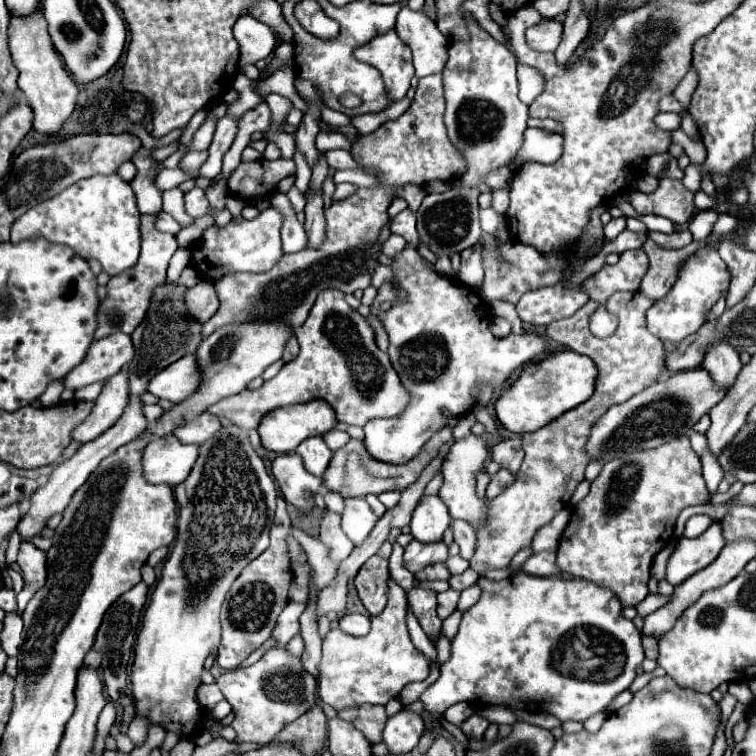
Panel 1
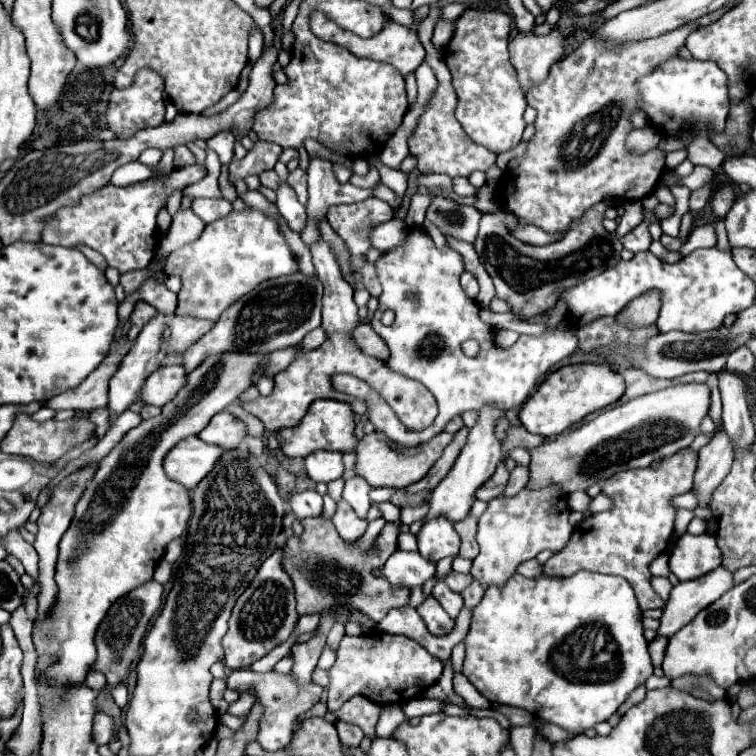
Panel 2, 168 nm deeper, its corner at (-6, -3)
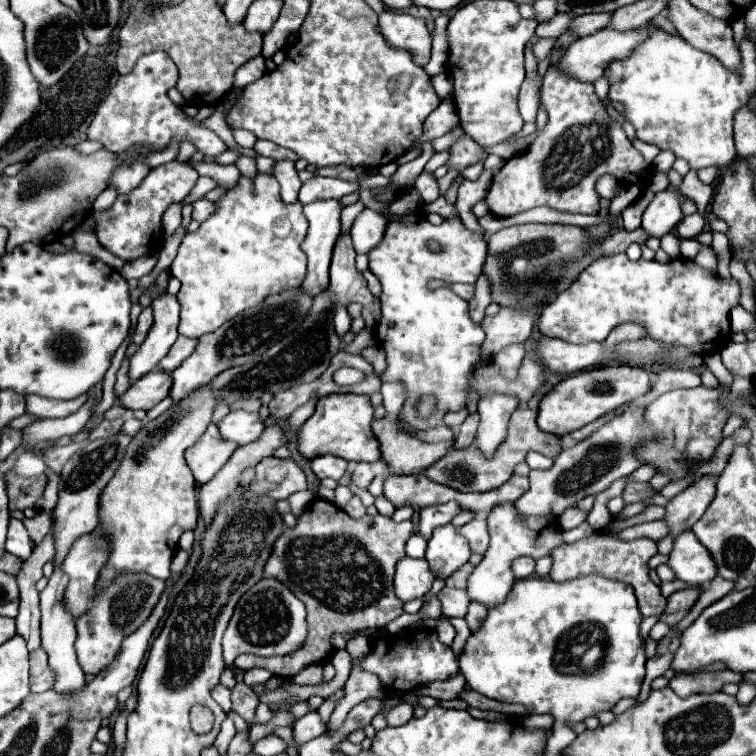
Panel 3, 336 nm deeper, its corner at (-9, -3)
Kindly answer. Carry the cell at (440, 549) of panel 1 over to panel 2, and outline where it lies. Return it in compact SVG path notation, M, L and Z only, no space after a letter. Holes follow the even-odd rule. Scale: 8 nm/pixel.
M396 550L384 564L384 576L394 586L420 586L436 574L436 564L424 558L420 552Z

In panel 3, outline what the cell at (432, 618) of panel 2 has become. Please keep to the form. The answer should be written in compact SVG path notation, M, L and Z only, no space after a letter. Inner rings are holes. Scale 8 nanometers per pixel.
M441 616L441 620L439 620L439 624L437 624L435 632L439 634L439 640L441 640L443 644L447 644L447 646L451 646L451 644L453 644L453 638L455 638L455 628L449 624L449 620L447 620L445 616Z

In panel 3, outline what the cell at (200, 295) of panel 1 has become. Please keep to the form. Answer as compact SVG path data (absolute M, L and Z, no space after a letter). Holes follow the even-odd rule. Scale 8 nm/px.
M179 336L177 342L175 342L175 344L171 346L171 350L167 352L167 356L159 362L157 370L161 370L161 372L171 372L171 370L175 370L175 368L195 350L195 344L197 344L197 340L187 340L185 336Z

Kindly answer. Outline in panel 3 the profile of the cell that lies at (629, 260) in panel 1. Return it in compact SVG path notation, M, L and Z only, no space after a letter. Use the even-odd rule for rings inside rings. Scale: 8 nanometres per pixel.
M625 252L597 258L595 264L587 266L581 276L563 292L559 292L551 302L541 308L537 318L537 330L545 336L555 336L571 344L587 344L587 342L603 342L609 332L625 322L633 322L645 328L645 336L657 340L665 346L683 346L689 352L707 354L719 350L731 334L729 328L729 310L739 304L739 284L737 280L723 280L703 268L699 268L693 260L677 258L667 264L659 264L655 260L637 260L631 262Z

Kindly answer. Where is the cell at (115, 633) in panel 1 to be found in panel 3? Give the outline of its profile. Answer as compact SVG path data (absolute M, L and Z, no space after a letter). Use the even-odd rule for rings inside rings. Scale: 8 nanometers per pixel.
M123 572L107 588L99 590L95 600L91 602L91 608L75 622L77 626L75 650L77 650L77 660L85 674L99 674L107 664L111 664L123 638L127 638L147 620L163 590L165 582L145 572L139 574Z

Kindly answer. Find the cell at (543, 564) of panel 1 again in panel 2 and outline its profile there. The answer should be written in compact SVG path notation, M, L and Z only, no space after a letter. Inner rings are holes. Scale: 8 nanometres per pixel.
M528 560L528 562L520 564L518 574L526 576L526 578L538 578L538 576L542 574L542 566L540 566L540 562L538 562L538 560Z

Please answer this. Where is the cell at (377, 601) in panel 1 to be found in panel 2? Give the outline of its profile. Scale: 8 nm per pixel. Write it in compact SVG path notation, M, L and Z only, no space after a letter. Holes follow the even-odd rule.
M318 516L304 518L302 526L302 536L292 536L286 540L284 556L284 568L294 582L296 596L300 598L300 606L296 606L298 614L322 612L324 608L334 606L354 606L368 614L374 622L380 622L390 608L400 608L408 604L410 588L394 586L392 590L392 584L382 576L382 566L398 548L396 538L400 530L396 524L384 526L384 530L374 542L374 546L378 546L380 552L368 560L364 560L364 554L354 546L354 542L344 544L344 540L340 540L340 534L336 532L332 522Z

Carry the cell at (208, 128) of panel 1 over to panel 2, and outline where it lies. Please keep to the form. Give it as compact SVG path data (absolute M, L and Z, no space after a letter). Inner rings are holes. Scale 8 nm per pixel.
M176 146L174 148L176 156L174 156L174 166L176 168L184 168L184 166L192 166L196 162L194 154L190 150L184 150L184 146Z

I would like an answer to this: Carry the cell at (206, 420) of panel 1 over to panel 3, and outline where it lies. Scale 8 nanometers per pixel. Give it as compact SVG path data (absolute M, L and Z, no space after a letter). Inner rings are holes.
M233 410L217 426L219 432L227 436L227 440L235 440L237 444L251 444L265 430L265 420L259 416L259 412Z

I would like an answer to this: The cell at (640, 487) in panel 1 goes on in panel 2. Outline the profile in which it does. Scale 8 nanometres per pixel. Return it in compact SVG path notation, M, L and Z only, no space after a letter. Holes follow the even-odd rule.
M684 448L672 456L660 458L658 466L630 468L604 480L602 494L612 500L612 508L584 518L574 528L564 550L544 564L544 574L558 578L572 576L580 570L614 574L630 582L642 612L648 608L664 608L664 600L650 584L650 562L668 548L676 516L672 498L688 492L694 486L696 466L698 454L692 448Z

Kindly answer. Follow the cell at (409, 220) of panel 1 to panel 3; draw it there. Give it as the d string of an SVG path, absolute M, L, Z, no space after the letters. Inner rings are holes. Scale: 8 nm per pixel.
M423 170L419 174L419 178L415 180L415 188L419 190L419 194L421 194L421 198L423 198L425 204L429 204L435 198L439 198L439 184L437 184L437 178L433 176L433 172Z

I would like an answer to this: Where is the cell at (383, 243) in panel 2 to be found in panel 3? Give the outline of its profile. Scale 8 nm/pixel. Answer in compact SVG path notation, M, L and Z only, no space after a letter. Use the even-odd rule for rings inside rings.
M363 208L363 212L355 218L351 228L355 252L367 254L383 238L383 232L385 232L385 218L371 208Z

